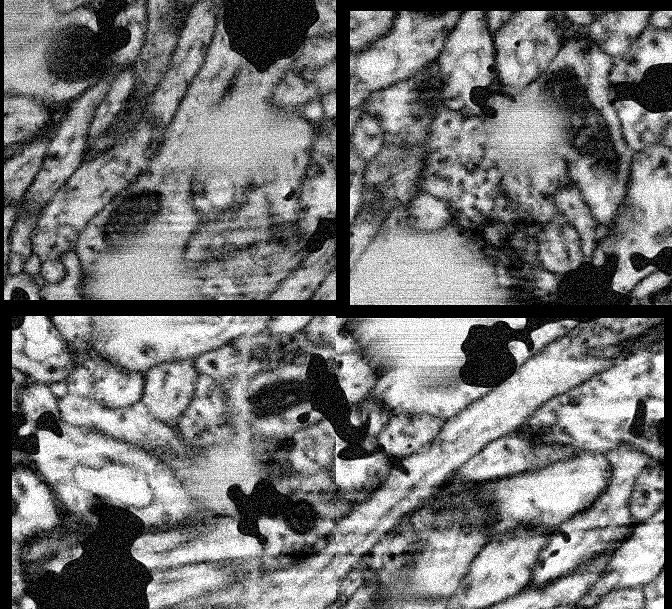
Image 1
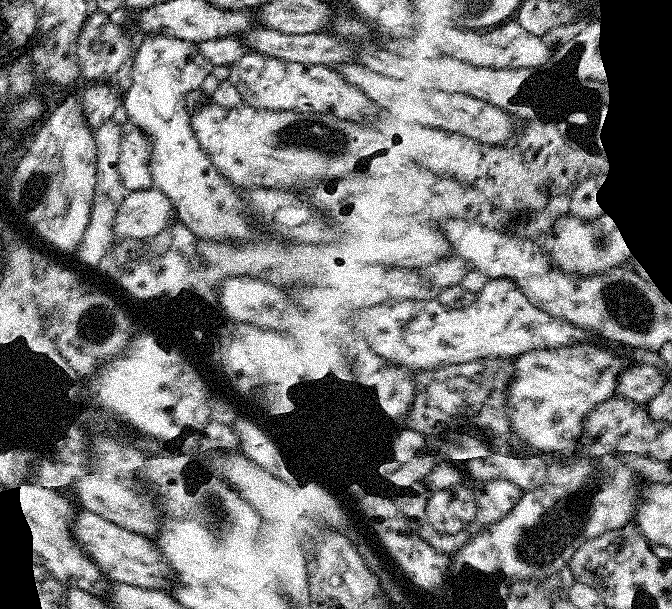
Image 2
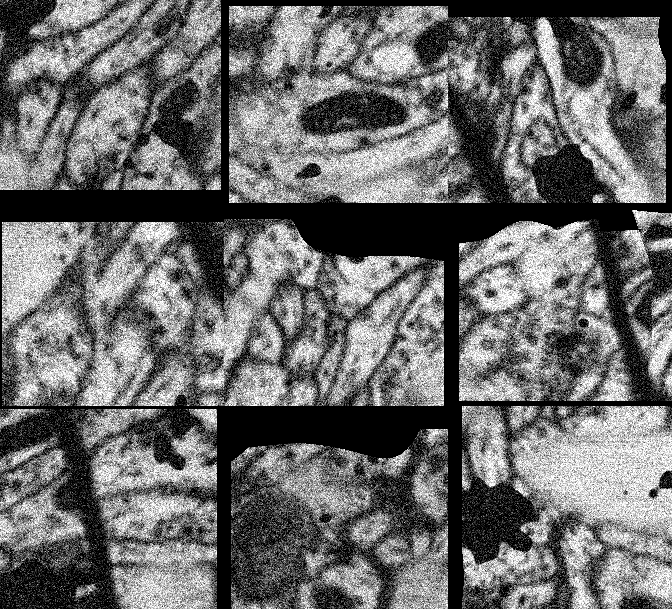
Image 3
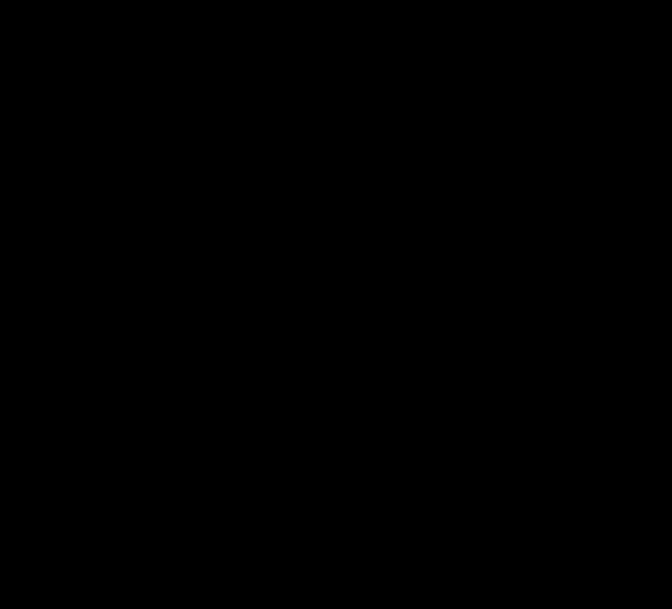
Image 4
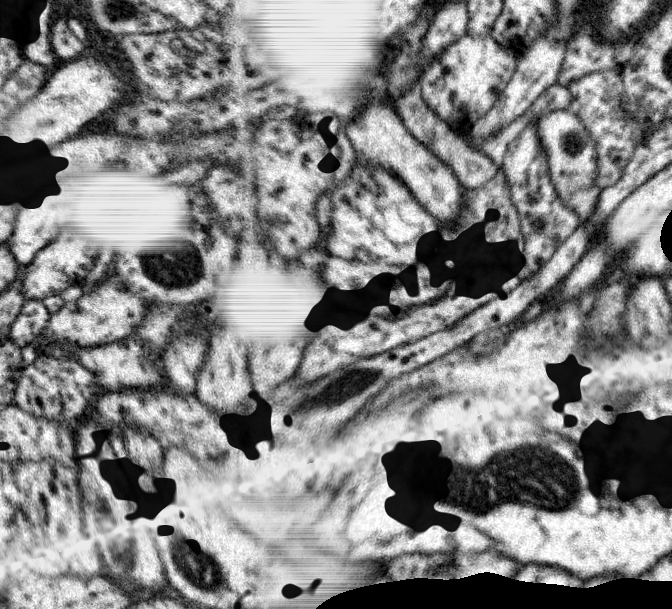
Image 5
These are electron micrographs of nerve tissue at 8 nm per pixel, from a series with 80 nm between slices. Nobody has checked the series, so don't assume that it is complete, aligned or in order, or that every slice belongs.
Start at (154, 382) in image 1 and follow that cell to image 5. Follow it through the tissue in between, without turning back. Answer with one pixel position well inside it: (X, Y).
(181, 476)

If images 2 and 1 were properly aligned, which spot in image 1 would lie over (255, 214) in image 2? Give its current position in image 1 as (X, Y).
(200, 283)

